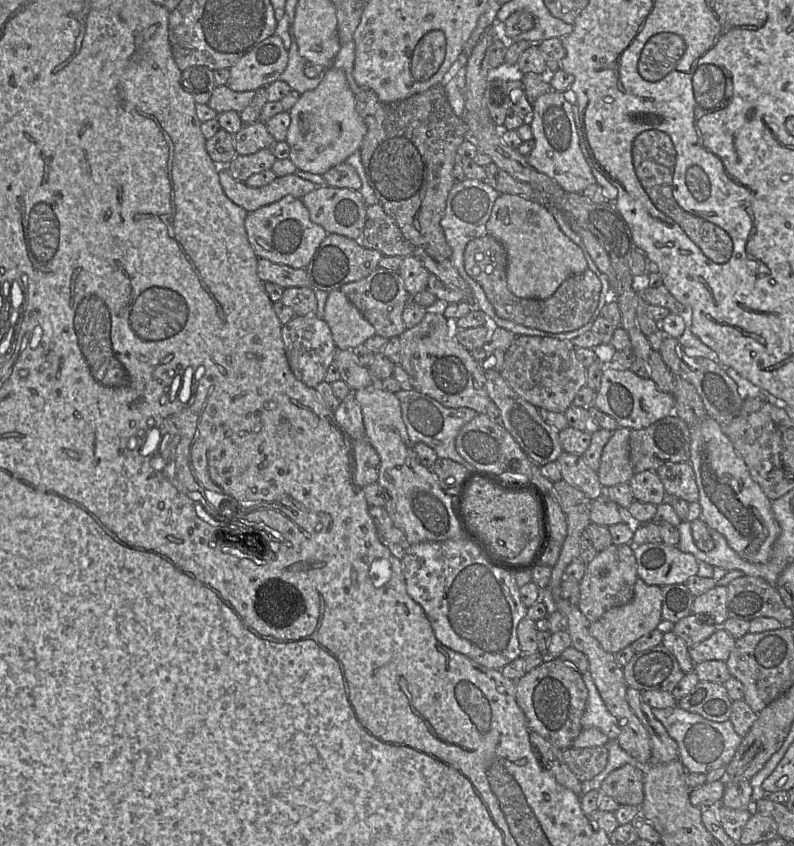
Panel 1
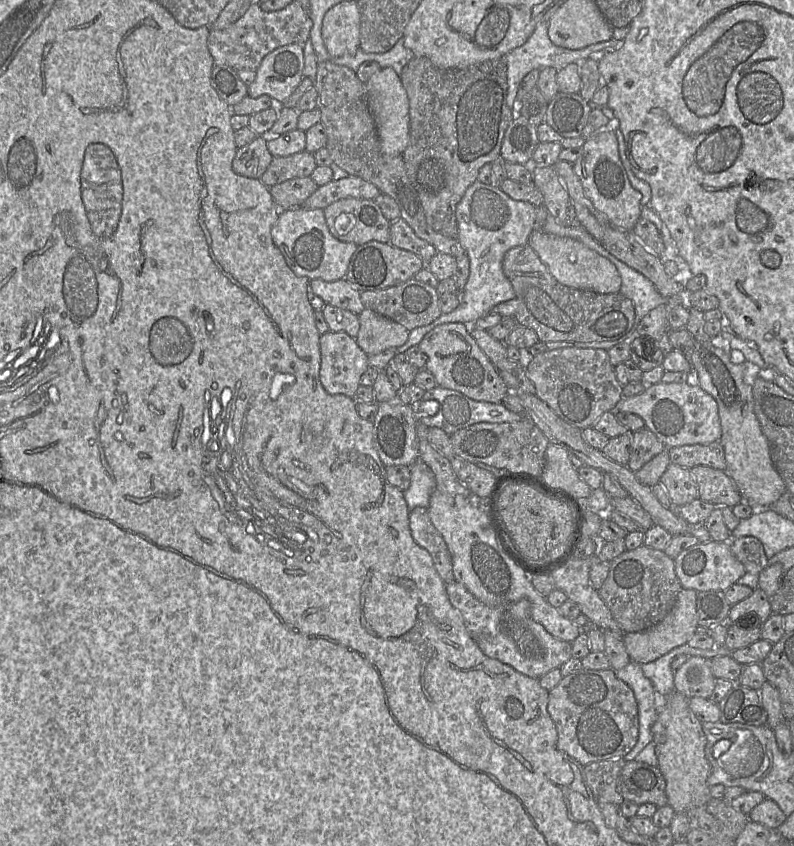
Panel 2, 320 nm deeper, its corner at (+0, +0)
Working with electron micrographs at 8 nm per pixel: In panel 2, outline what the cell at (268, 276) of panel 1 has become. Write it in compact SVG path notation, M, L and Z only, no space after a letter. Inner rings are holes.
M321 279L309 281L311 295L319 297L326 304L348 310L359 315L364 309L360 291L354 289L344 279L327 282Z

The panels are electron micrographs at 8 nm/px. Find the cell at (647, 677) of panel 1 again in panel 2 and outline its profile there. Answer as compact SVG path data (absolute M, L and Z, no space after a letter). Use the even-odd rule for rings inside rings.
M691 656L674 673L675 692L687 698L709 699L716 678L711 673L710 659Z

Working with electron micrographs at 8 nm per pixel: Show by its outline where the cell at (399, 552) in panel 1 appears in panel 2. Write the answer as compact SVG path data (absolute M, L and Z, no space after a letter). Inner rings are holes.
M416 507L410 511L409 528L414 541L431 556L441 579L445 583L455 581L450 552L441 534L433 526L427 508Z

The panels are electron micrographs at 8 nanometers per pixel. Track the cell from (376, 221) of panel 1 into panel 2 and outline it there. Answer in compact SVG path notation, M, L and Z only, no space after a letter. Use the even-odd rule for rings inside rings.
M403 219L390 222L391 245L415 253L425 264L438 253L433 245L419 238Z

